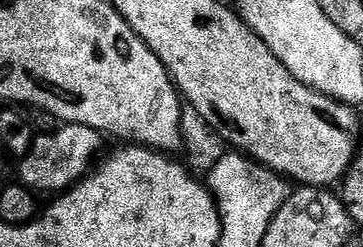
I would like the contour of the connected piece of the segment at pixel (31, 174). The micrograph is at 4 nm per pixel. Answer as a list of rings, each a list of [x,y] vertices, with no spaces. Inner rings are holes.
[[[66,124],[56,134],[39,133],[29,152],[19,161],[22,162],[18,166],[18,174],[22,177],[19,178],[21,185],[27,190],[41,192],[43,195],[50,194],[49,196],[65,192],[71,186],[77,186],[91,173],[96,159],[103,153],[102,142],[104,136],[101,132],[87,126]]]

